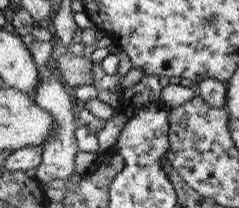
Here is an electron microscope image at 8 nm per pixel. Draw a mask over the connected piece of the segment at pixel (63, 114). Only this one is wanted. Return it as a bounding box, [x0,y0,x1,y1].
[34,65,77,187]

